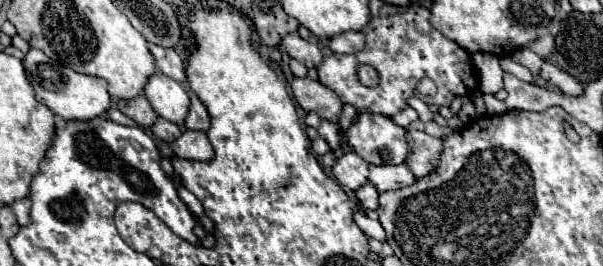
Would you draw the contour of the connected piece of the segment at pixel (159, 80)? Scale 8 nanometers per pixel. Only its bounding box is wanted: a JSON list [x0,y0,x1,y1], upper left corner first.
[145,72,189,128]

